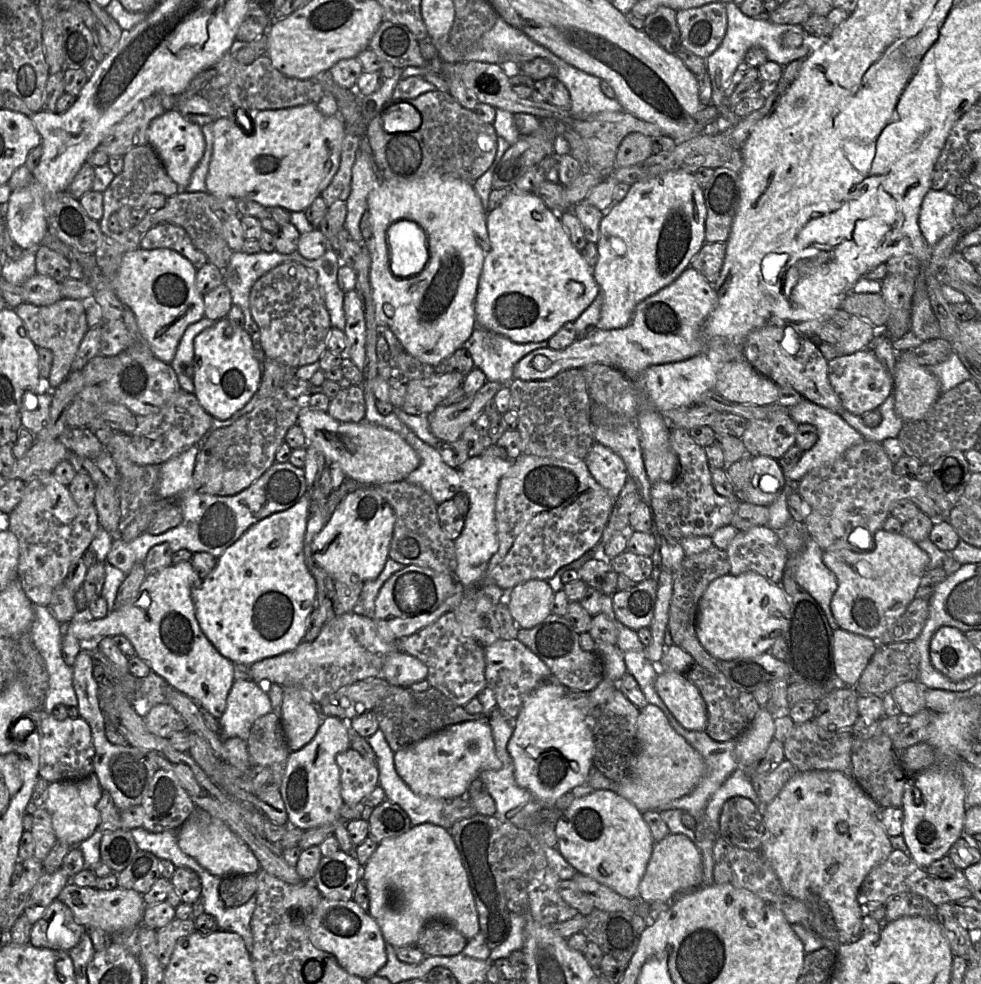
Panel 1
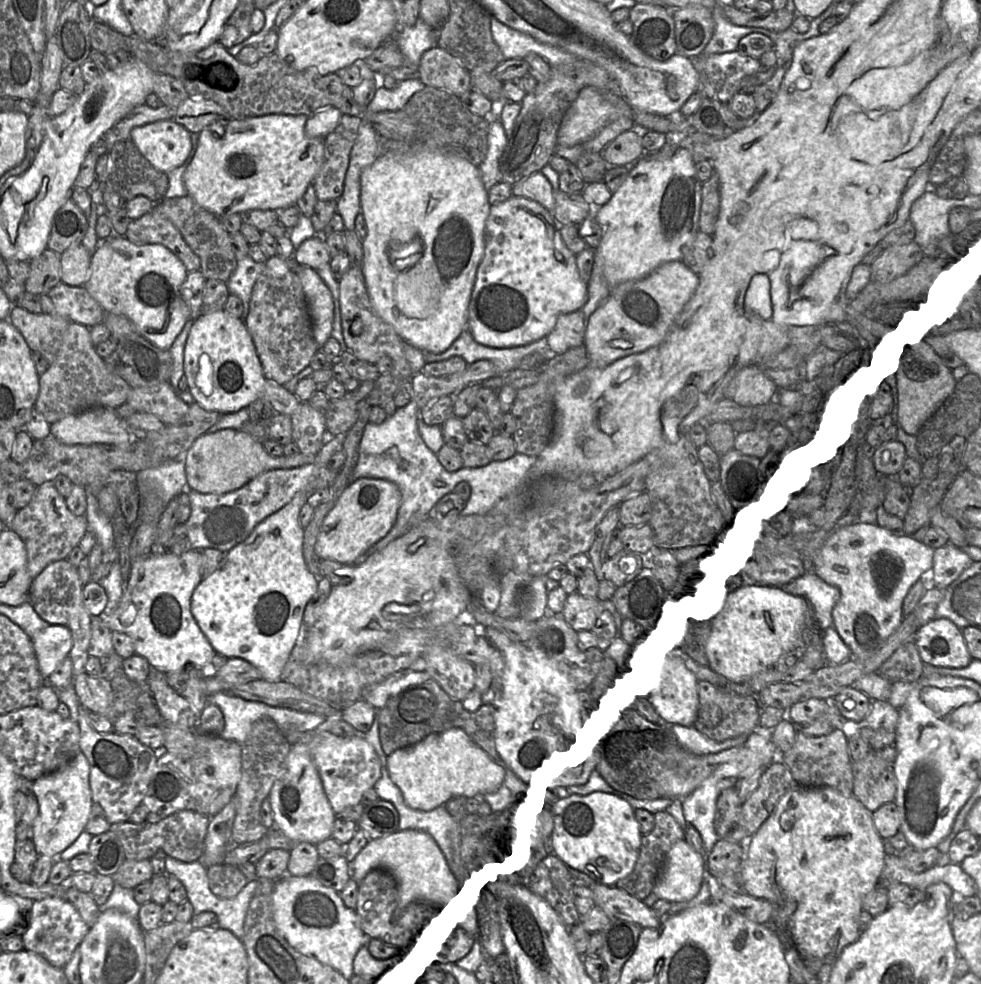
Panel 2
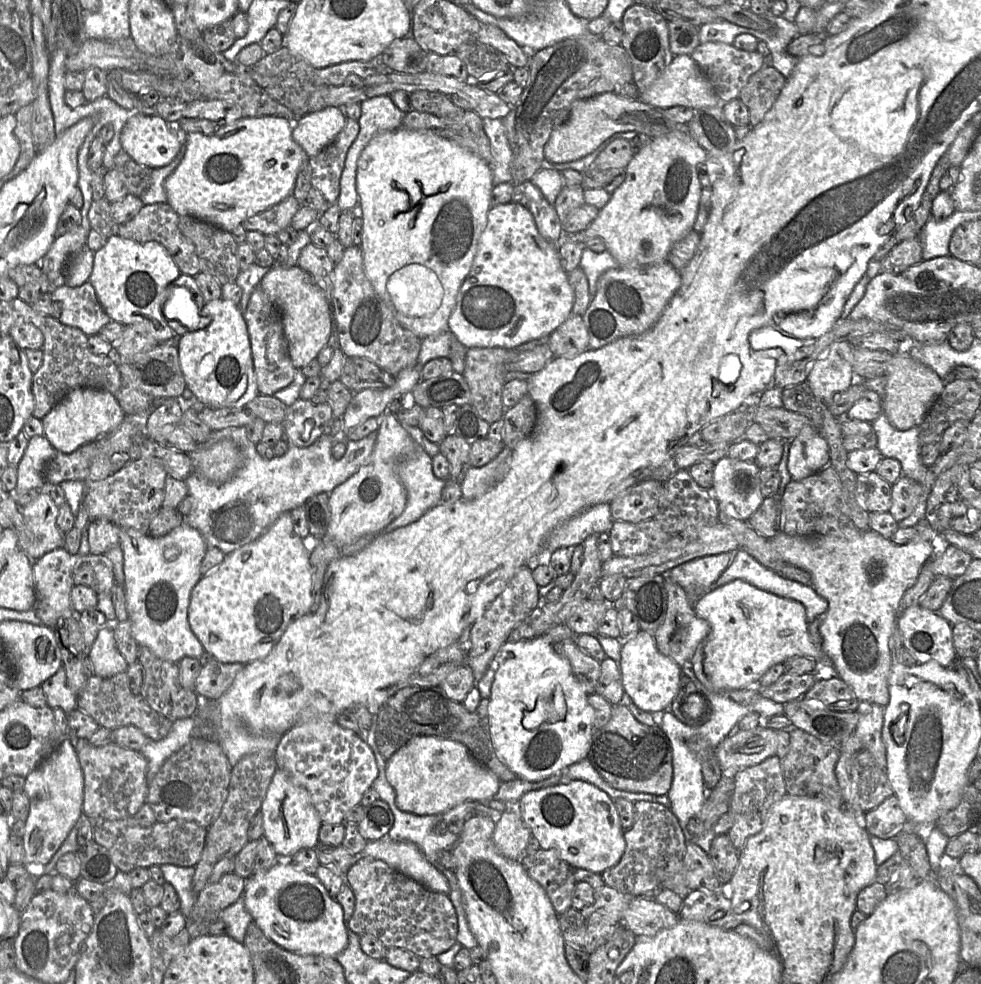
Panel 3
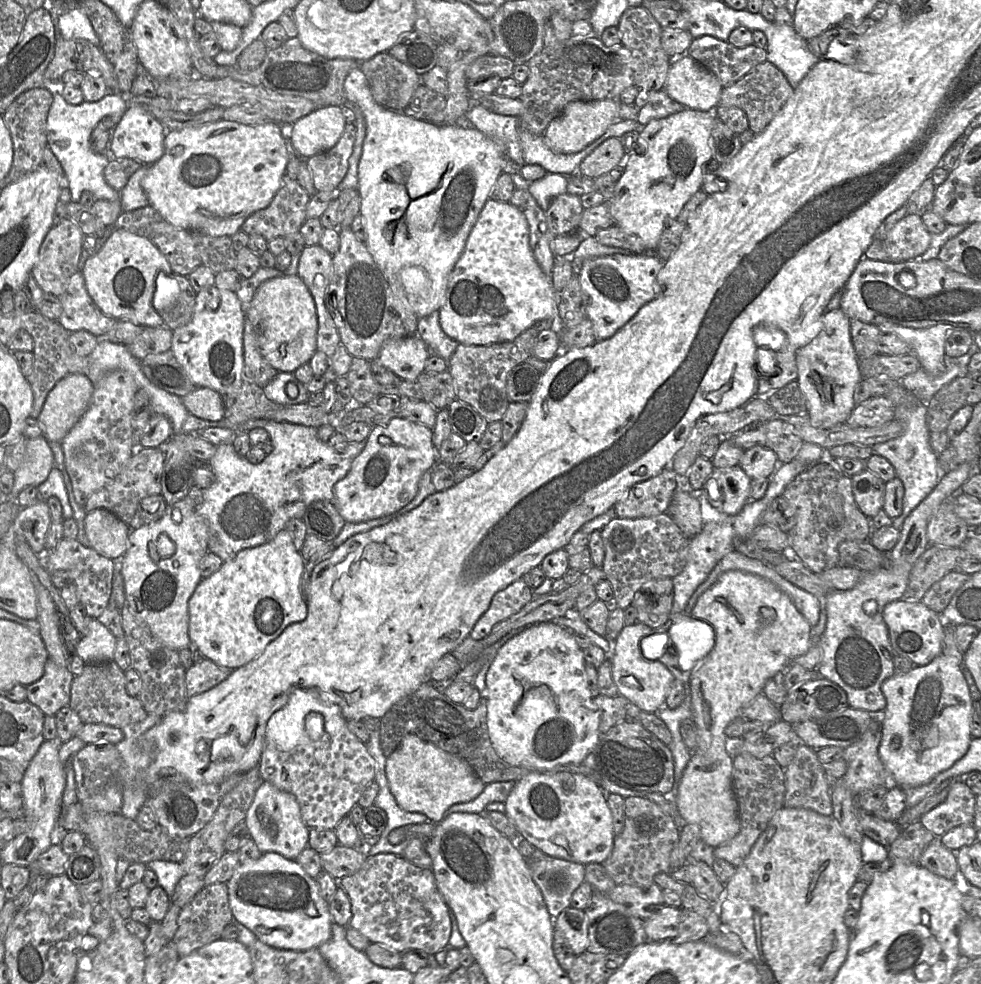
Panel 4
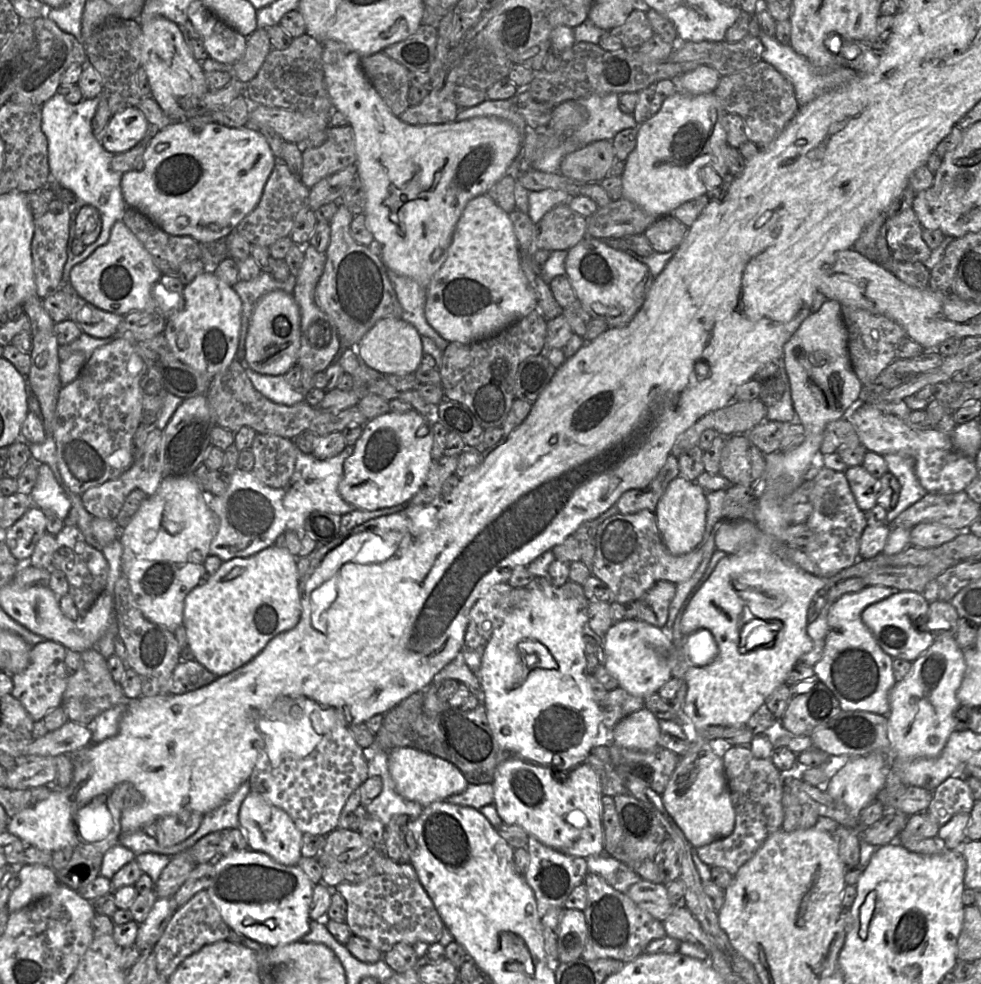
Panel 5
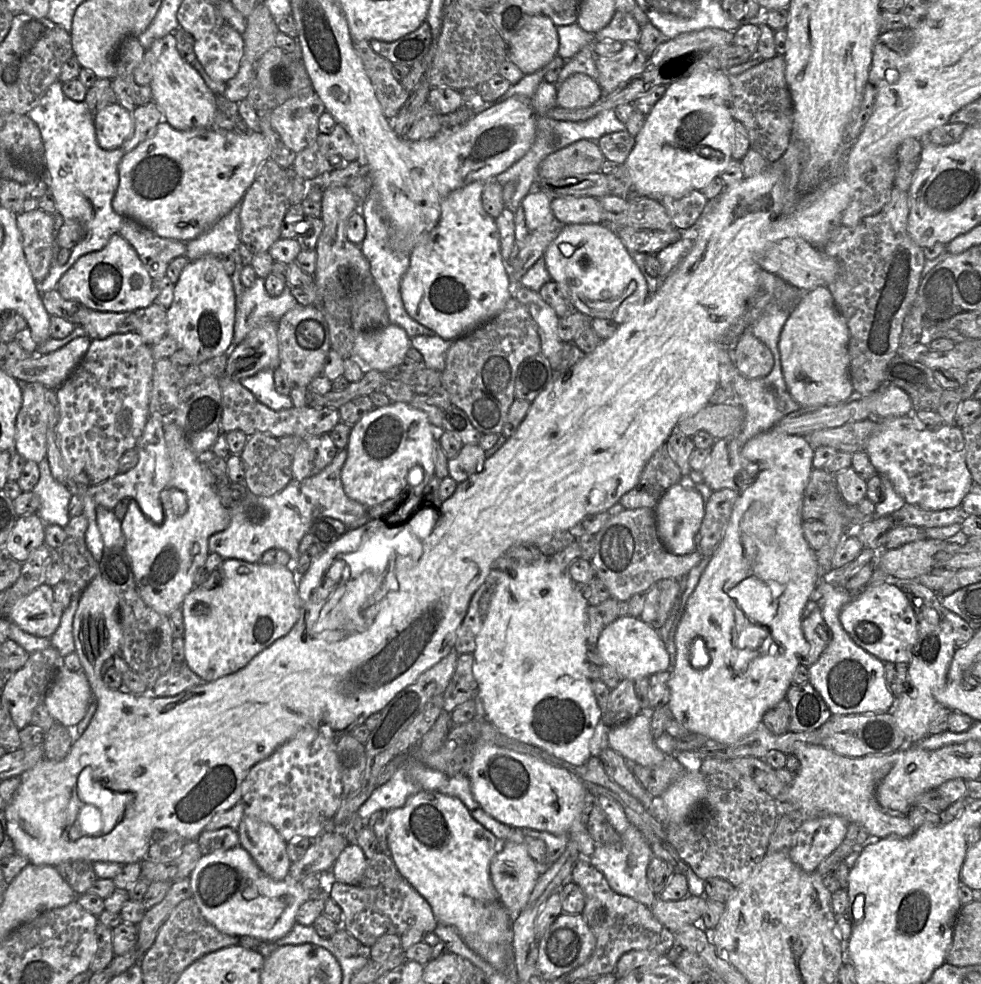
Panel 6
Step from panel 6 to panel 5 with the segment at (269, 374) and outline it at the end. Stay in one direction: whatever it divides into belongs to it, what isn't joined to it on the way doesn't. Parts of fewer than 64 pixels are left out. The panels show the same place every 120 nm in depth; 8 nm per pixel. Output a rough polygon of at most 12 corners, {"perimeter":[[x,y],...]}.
{"perimeter":[[246,374],[255,389],[272,402],[293,406],[306,393],[284,375]]}

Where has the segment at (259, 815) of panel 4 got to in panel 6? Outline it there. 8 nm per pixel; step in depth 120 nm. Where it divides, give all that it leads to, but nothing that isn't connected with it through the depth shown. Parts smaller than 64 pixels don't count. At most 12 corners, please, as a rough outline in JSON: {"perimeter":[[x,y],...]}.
{"perimeter":[[244,815],[239,846],[274,880],[292,862],[270,824]]}

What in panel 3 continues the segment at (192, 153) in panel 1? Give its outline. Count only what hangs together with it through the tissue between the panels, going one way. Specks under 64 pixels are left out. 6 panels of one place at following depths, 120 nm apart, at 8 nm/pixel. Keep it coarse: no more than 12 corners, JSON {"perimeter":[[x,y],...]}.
{"perimeter":[[133,112],[120,144],[135,162],[169,164],[185,134],[156,115]]}

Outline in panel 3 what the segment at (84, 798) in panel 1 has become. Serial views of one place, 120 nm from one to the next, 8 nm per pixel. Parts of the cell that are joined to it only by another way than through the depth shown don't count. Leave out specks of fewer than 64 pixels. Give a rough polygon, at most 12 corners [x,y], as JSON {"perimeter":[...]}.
{"perimeter":[[75,741],[25,778],[23,864],[51,861],[84,815]]}

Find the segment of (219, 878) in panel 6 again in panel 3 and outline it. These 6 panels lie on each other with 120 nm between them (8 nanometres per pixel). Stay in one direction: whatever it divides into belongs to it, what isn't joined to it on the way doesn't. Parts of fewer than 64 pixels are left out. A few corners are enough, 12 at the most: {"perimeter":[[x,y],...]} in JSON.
{"perimeter":[[280,860],[243,900],[273,942],[335,958],[348,944],[336,898]]}

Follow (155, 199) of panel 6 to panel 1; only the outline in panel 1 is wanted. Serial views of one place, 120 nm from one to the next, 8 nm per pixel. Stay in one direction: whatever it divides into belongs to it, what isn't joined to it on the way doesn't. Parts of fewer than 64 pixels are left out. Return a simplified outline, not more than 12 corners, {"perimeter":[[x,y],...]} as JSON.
{"perimeter":[[317,104],[212,123],[216,197],[304,211],[345,122]]}

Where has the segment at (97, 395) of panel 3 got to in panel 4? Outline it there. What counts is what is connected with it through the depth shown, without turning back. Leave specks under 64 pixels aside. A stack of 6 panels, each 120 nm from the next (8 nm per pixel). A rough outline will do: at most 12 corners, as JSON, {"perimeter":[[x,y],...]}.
{"perimeter":[[69,374],[49,392],[38,421],[62,442],[89,406],[94,385]]}

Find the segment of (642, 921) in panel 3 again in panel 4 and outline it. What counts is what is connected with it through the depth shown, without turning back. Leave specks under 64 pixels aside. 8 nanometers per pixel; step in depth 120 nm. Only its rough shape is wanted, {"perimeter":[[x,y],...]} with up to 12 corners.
{"perimeter":[[665,904],[644,920],[649,941],[676,936],[681,908]]}

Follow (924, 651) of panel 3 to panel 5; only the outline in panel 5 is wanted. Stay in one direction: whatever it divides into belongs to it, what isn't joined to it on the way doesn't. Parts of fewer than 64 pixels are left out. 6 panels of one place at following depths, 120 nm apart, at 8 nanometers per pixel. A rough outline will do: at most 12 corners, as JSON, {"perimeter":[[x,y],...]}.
{"perimeter":[[897,591],[862,612],[893,659],[915,661],[935,640],[922,593]]}

